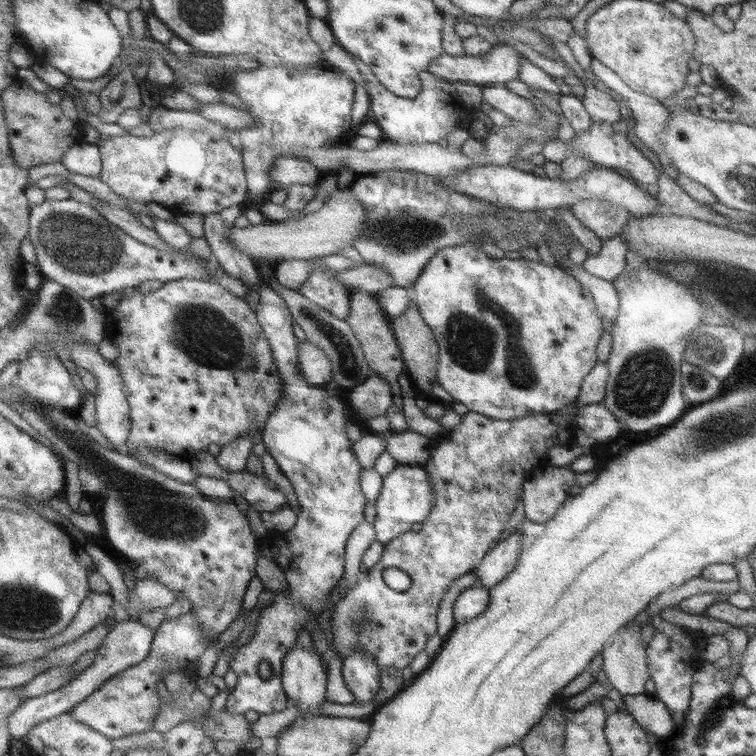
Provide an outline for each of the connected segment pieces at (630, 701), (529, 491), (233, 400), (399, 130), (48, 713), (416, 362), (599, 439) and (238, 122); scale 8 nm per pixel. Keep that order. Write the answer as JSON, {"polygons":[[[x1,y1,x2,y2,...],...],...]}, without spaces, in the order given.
{"polygons":[[[653,694,623,695,630,716,654,737,670,737,676,729,669,708]],[[541,466,534,469,523,484,525,518,544,524,572,496,570,489,576,482,576,471,568,467]],[[178,280,169,282,165,287,152,292,149,297,142,298,137,293,137,288,131,290,123,289,123,295,119,303,106,314,108,320,109,333,108,337,116,348,119,349,119,356,114,363,118,365,122,382,124,382,124,394,131,406,130,414,132,419,132,428,130,436,126,441,126,453,136,454,136,450,148,448,148,450,158,450,170,455,176,455,180,458,187,458,196,452,207,451,210,444,216,444,220,447,230,445,241,436,257,432,265,427,266,421,270,418,273,408,282,400,282,378,276,374,276,363,272,350,264,336,264,330,258,322,255,310,251,304,242,298,234,296,218,283,210,280,202,280,202,300,182,300,181,294,192,290,190,280]],[[358,57,353,58,353,63,359,68,365,79,365,89,370,95,370,110,376,118,375,123,383,130,386,140,398,144,432,144,440,142,442,138,455,130,465,128,469,131,471,121,462,120,458,113,465,110,460,94,456,91,456,84,448,82,444,78,433,75,433,72,424,71,421,74,421,91,416,98,404,98,396,96,388,90,371,71,370,66,362,62]],[[128,619,117,622,107,632,106,638,98,646,94,661,90,666,77,675,72,682,66,686,52,692,44,692,42,695,34,698,26,698,24,704,21,704,8,719,8,726,12,738,25,741,27,732,32,726,40,724,45,720,50,720,55,716,70,712,74,705,77,705,82,699,99,689,106,681,110,681,113,676,122,672,128,667,142,662,151,651,153,641,152,629,142,624,141,620]],[[411,300,406,312,401,313,396,319,391,320,394,336,398,340,402,358,405,364,405,371,417,386,417,392,432,398,432,383,436,383,436,371,438,371,438,344,433,331,426,325,419,312,417,302]],[[604,402,580,406,576,426,594,438,597,445,622,436,620,423]],[[200,103,198,108,192,112,196,112,196,114,204,116,206,120,212,120,231,130,243,130,243,128,255,125,254,118,248,112,238,110,238,108,234,108,234,106,227,105,226,103]]]}

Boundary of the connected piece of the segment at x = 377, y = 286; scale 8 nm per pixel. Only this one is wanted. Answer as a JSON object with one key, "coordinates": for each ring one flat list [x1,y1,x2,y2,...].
{"coordinates":[[364,262,350,270,337,272,337,279,352,291,363,290,373,294,395,285,386,269]]}

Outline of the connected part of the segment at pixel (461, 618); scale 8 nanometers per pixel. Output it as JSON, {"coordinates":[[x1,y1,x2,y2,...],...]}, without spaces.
{"coordinates":[[480,585,468,587,453,603,453,617,456,624,464,624,474,620,488,608,490,603,490,589]]}

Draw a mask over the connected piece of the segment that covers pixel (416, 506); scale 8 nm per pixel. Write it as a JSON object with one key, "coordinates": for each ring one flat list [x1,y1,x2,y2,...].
{"coordinates":[[398,465,392,473,383,476,383,487,375,500,376,520,373,523,376,541,383,545,389,540,412,530,412,524,423,523,433,505,433,490,423,466]]}

